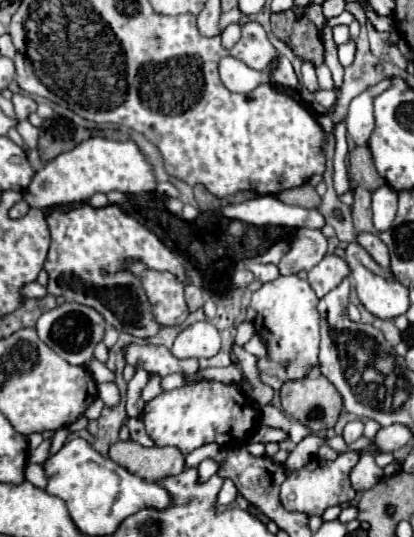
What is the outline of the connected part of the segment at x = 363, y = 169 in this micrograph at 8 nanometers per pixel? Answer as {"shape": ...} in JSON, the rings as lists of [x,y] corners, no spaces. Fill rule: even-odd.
{"shape":[[[366,145],[350,151],[348,157],[350,157],[348,177],[350,177],[350,187],[352,189],[356,189],[356,185],[364,185],[364,189],[374,193],[376,189],[386,185],[384,177],[380,177],[380,173],[376,171],[374,161],[372,161],[372,153]]]}

